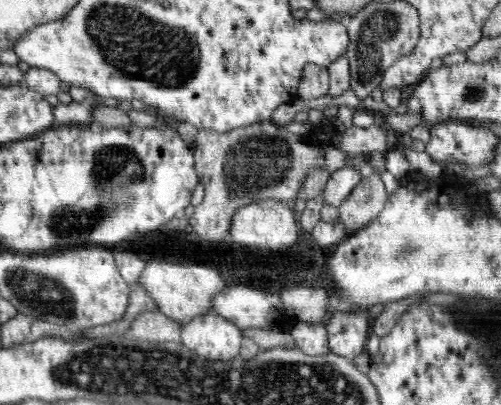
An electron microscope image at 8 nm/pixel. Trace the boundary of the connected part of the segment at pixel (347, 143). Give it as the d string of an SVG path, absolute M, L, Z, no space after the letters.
M380 121L369 128L360 128L350 124L342 135L342 150L347 152L348 157L355 158L368 151L385 152L388 150L387 130L388 128Z

